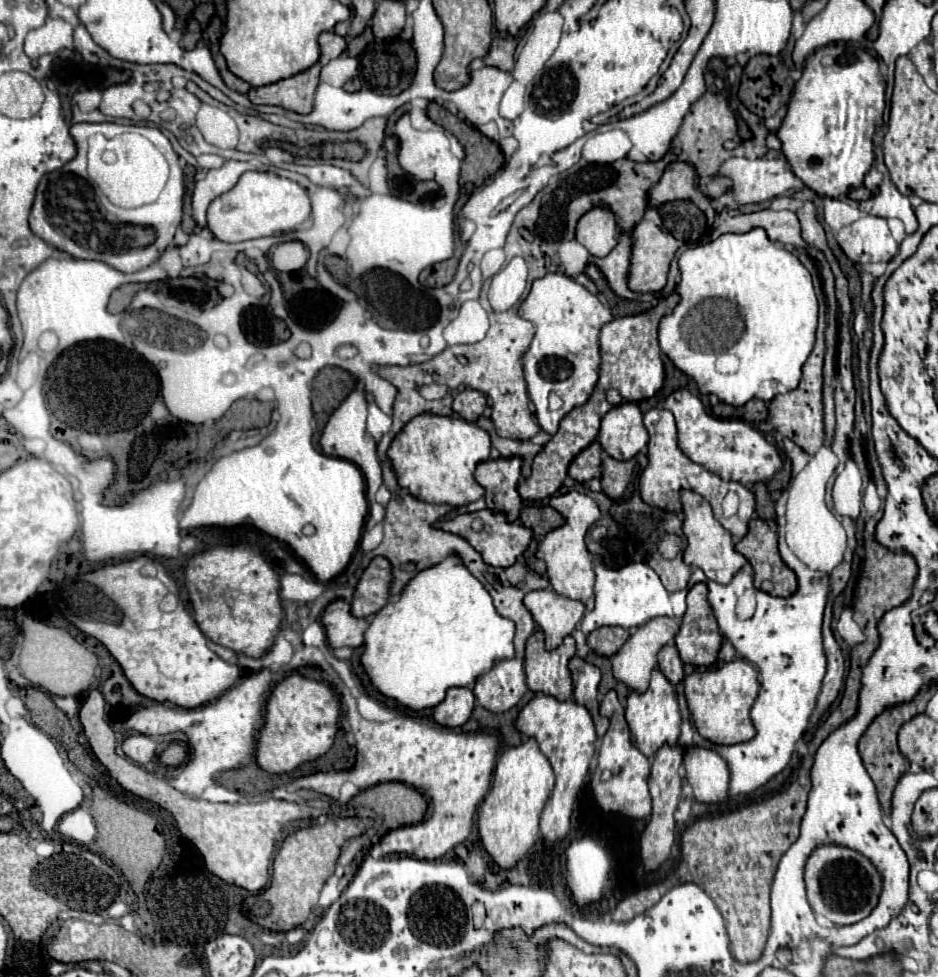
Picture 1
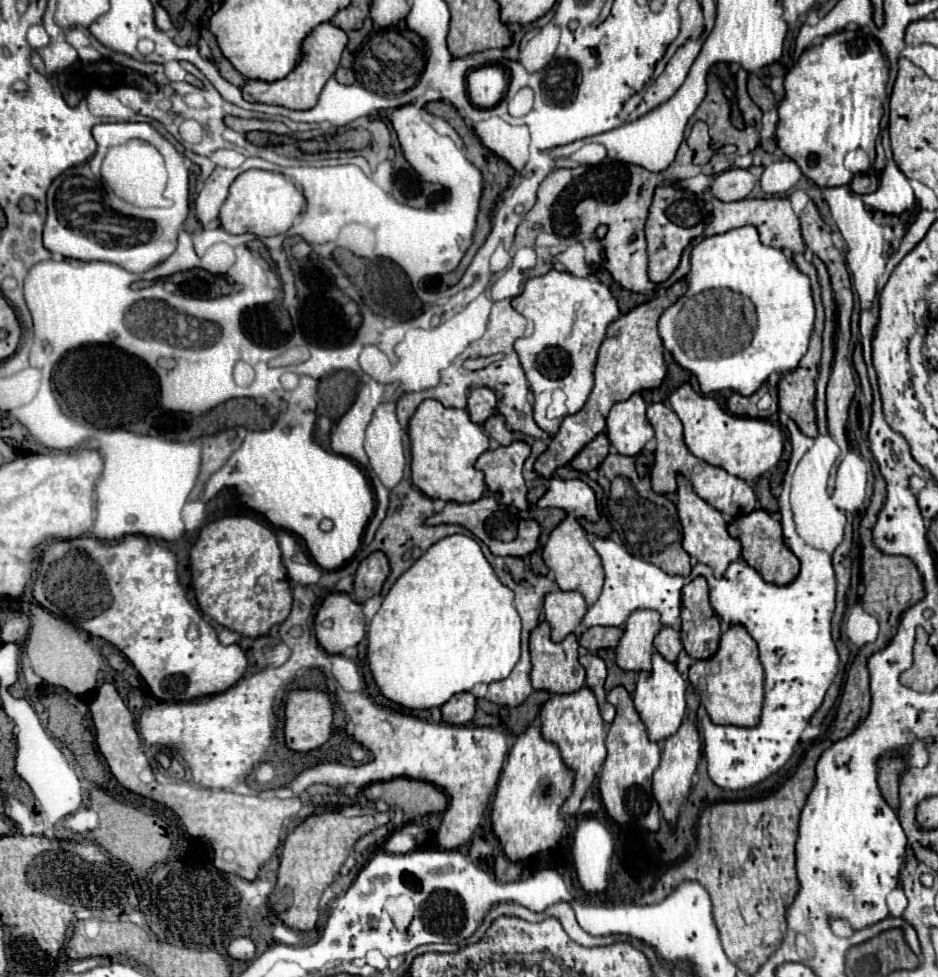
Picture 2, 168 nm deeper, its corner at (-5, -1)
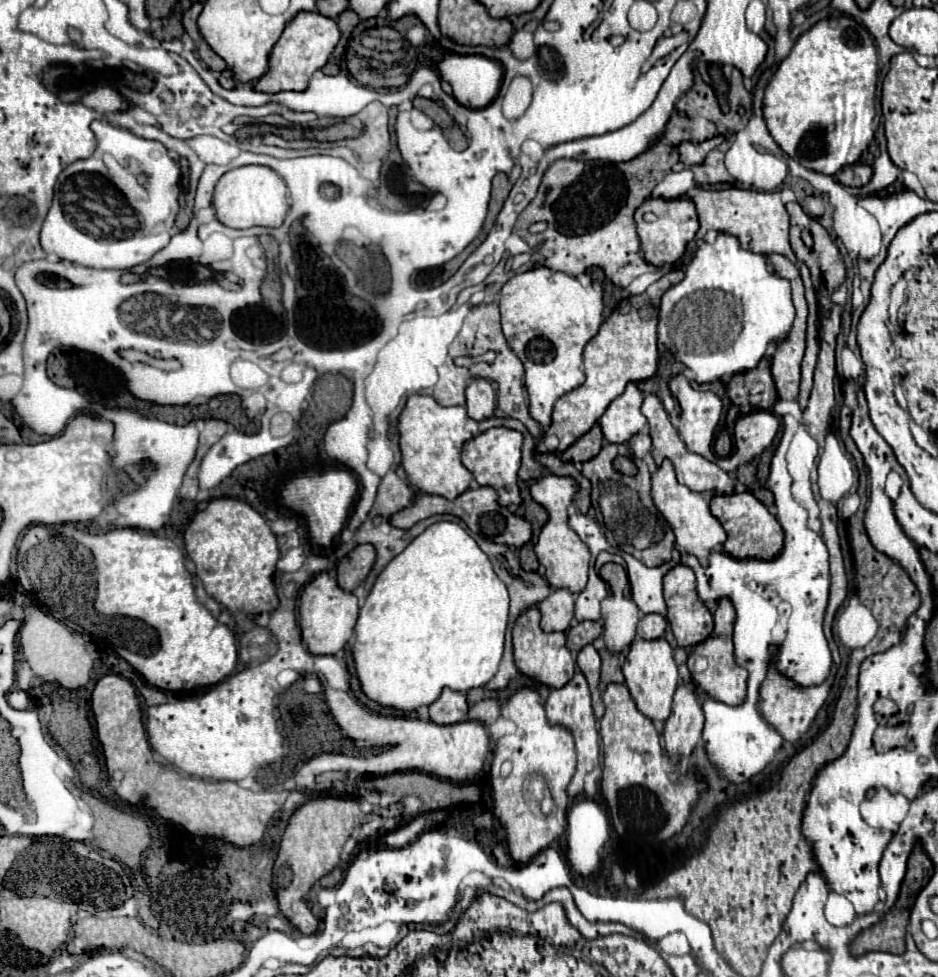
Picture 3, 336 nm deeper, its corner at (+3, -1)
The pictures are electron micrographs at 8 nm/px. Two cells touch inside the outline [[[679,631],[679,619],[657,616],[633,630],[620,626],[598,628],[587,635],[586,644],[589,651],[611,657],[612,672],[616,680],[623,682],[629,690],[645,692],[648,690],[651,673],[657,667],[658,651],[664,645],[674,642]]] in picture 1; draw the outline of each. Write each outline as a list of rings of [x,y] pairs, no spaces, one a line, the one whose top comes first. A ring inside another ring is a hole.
[[[657,616],[636,629],[631,630],[630,637],[625,640],[624,645],[614,656],[611,656],[611,665],[614,678],[623,682],[629,690],[639,692],[648,690],[651,673],[657,667],[658,651],[668,643],[675,641],[676,633],[680,631],[680,620]]]
[[[620,626],[598,628],[587,635],[589,651],[601,656],[614,656],[630,637],[631,630]]]

